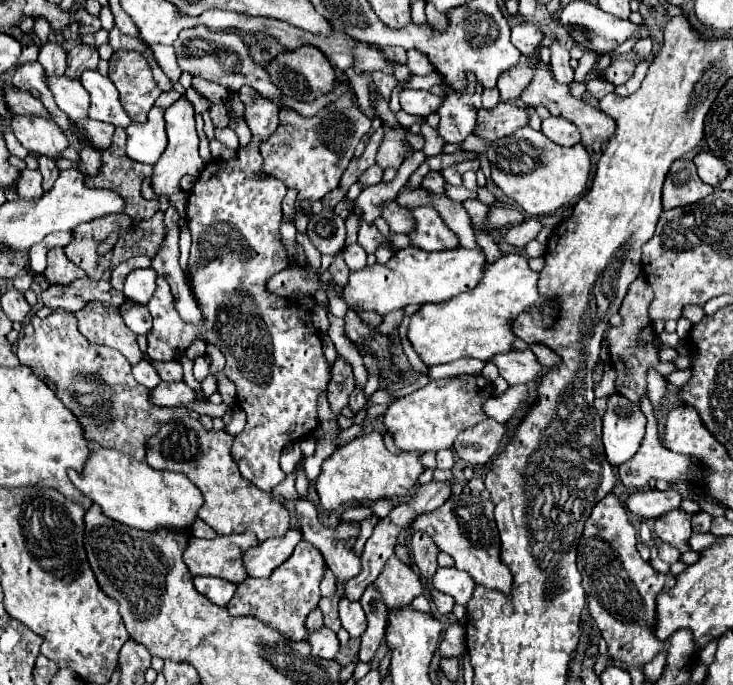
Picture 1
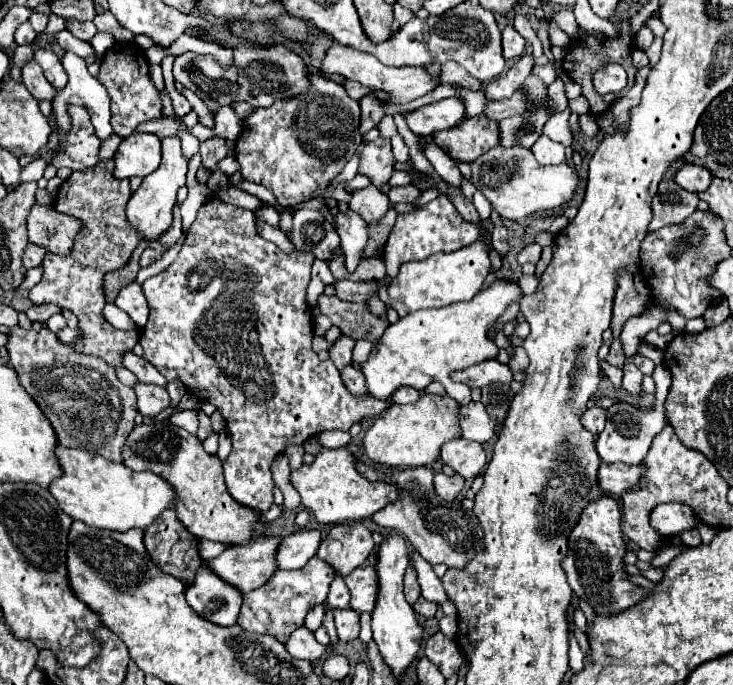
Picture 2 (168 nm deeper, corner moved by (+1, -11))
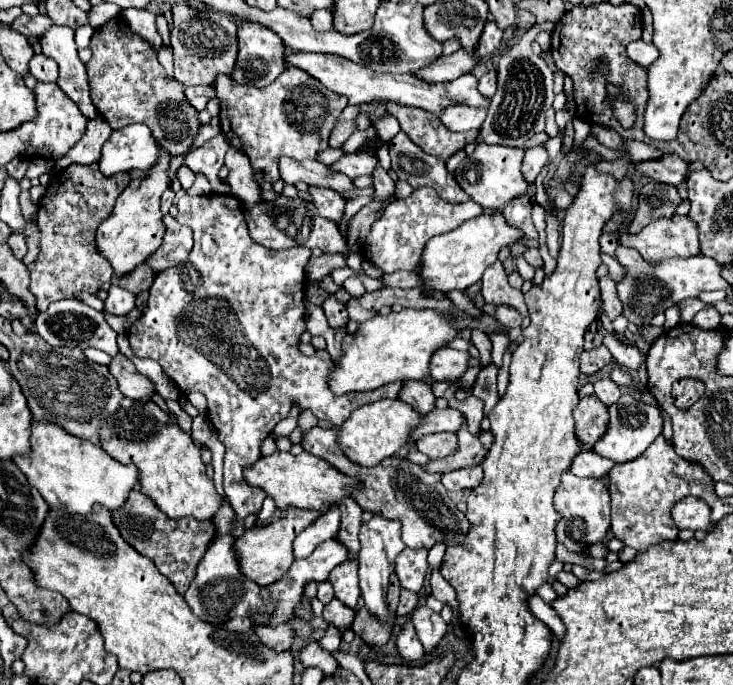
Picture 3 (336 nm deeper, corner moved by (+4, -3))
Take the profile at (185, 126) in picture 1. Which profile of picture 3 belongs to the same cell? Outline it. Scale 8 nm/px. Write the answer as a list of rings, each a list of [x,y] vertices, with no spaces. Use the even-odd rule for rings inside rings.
[[[161,151],[157,165],[151,169],[151,175],[147,179],[133,179],[129,187],[117,197],[111,215],[97,229],[97,237],[95,237],[97,251],[111,263],[113,273],[119,279],[129,275],[161,245],[165,229],[161,221],[163,215],[159,211],[159,197],[169,187],[169,175],[167,175],[169,161],[171,155],[167,151]]]

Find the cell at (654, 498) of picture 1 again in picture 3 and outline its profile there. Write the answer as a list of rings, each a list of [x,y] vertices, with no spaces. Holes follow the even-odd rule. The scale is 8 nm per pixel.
[[[685,497],[673,507],[673,521],[679,529],[691,529],[691,531],[711,531],[713,519],[711,519],[711,507],[697,499],[697,497]]]

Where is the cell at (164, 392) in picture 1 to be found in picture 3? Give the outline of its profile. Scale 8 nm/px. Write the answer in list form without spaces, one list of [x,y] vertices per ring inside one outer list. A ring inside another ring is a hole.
[[[115,355],[109,363],[109,373],[117,379],[119,383],[119,391],[127,397],[127,399],[141,399],[145,395],[153,395],[155,387],[153,383],[149,383],[147,377],[143,377],[135,365],[123,357],[123,355]]]

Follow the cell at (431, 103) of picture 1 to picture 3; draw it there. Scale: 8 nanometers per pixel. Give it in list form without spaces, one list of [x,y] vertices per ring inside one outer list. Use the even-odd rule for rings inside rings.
[[[453,105],[441,111],[439,119],[449,127],[451,131],[471,131],[479,129],[481,123],[487,117],[485,107],[469,107],[469,105]]]

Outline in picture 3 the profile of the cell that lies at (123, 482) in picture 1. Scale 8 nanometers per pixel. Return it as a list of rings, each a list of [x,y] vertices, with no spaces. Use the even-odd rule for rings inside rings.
[[[33,419],[31,425],[31,451],[27,455],[15,455],[15,465],[27,477],[43,499],[53,507],[65,507],[67,511],[85,515],[93,507],[105,507],[109,511],[125,503],[131,489],[137,487],[137,467],[117,463],[99,445],[69,435],[57,423],[45,419]]]

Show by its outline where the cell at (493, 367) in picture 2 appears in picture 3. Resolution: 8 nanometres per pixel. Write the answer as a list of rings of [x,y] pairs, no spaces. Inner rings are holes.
[[[439,347],[437,351],[433,351],[431,363],[429,363],[429,375],[435,381],[455,383],[467,371],[467,359],[469,359],[467,351],[457,351],[451,347]]]

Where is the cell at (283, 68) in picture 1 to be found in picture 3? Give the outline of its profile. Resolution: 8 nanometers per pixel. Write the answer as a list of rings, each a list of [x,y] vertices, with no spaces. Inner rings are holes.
[[[241,21],[237,69],[231,79],[241,85],[267,87],[285,69],[283,55],[285,45],[273,31],[261,27],[261,23]]]

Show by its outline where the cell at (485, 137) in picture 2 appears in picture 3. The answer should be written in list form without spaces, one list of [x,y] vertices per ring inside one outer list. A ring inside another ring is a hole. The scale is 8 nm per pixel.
[[[385,101],[387,113],[395,115],[401,131],[425,153],[447,161],[453,153],[463,149],[467,143],[471,143],[479,133],[455,133],[449,131],[437,115],[429,115],[429,111],[421,111],[417,107],[405,107],[393,101]]]

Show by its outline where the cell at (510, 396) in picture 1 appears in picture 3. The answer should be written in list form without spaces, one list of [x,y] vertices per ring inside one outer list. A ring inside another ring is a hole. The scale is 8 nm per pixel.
[[[447,407],[447,409],[435,409],[433,413],[425,415],[421,419],[421,423],[411,431],[407,443],[415,443],[417,439],[421,439],[423,435],[429,433],[439,433],[439,431],[457,431],[457,427],[461,427],[463,423],[463,413],[459,409]]]

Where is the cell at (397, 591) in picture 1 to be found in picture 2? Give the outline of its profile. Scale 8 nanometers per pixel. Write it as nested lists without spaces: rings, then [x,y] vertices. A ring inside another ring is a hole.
[[[364,565],[364,567],[358,567],[356,571],[352,571],[352,575],[348,575],[346,579],[346,585],[352,593],[352,609],[354,611],[374,611],[376,607],[376,599],[378,599],[378,573],[374,567],[370,565]]]

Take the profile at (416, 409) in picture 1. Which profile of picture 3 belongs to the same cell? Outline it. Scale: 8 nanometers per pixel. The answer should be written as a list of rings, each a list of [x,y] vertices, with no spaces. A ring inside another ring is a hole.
[[[401,399],[375,401],[375,403],[355,409],[349,415],[349,419],[337,429],[337,445],[349,461],[361,467],[373,467],[381,463],[383,459],[405,449],[407,447],[405,439],[409,437],[409,431],[413,431],[413,427],[421,423],[421,419],[423,417],[417,411],[413,411],[411,405],[403,403]]]

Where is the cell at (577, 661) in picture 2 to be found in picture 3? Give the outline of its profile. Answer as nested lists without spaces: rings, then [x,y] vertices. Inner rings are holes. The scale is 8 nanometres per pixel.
[[[529,595],[527,603],[529,603],[531,613],[533,613],[539,621],[543,621],[557,637],[563,635],[563,625],[561,625],[561,621],[559,621],[559,615],[557,615],[539,595]]]

